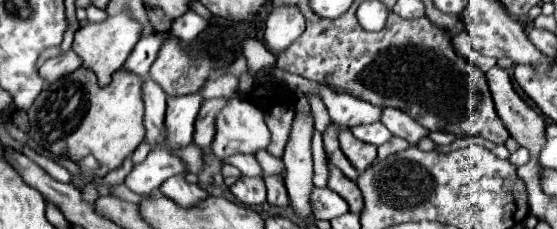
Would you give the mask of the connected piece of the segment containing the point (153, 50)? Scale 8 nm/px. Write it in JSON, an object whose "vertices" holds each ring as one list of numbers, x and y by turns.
{"vertices":[[158,32,148,34,148,36,142,36,138,40,138,44,134,46,134,50,130,52,130,56,128,56,128,60,126,60,124,66,130,72,138,74,138,76,146,76,148,70,150,70,150,66,152,66,152,62,158,56,160,44,162,44,162,38,160,38]]}

